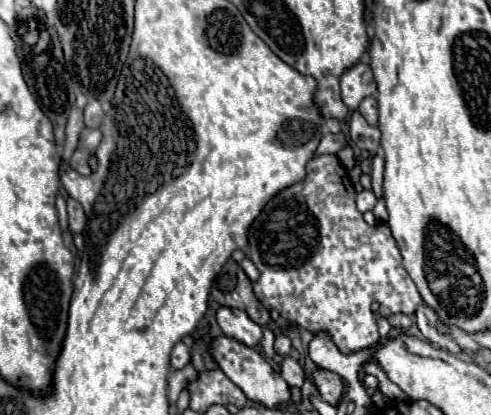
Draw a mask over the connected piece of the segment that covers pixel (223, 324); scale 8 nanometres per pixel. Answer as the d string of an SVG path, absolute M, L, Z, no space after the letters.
M221 307L217 311L217 323L227 337L237 339L243 345L247 347L261 345L261 339L263 339L261 327L255 321L251 321L251 317L247 317L247 313L243 313L241 309Z

